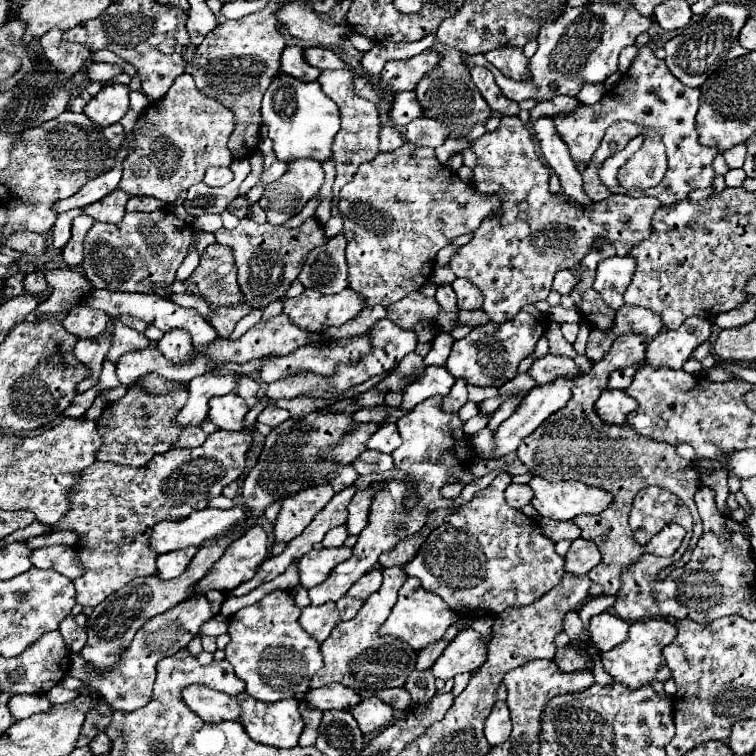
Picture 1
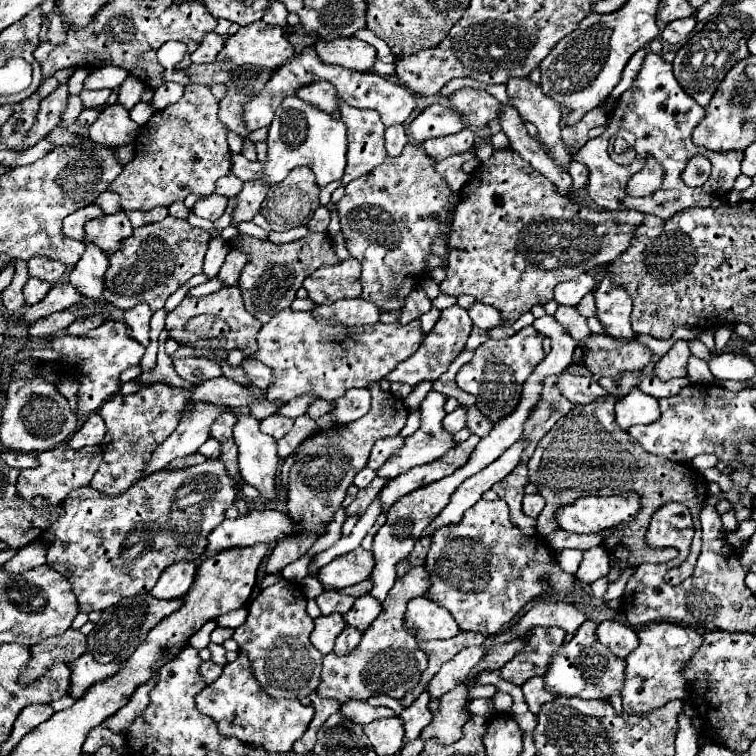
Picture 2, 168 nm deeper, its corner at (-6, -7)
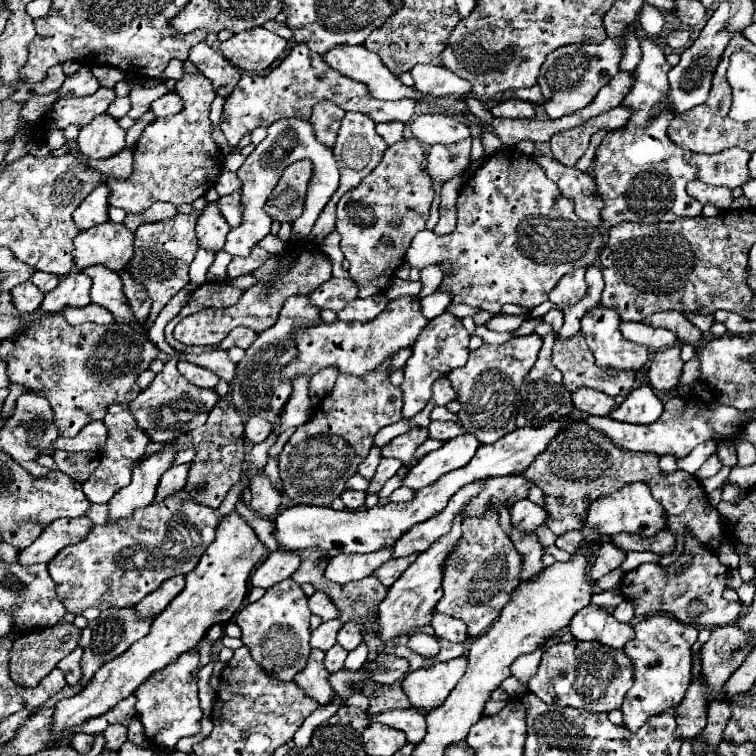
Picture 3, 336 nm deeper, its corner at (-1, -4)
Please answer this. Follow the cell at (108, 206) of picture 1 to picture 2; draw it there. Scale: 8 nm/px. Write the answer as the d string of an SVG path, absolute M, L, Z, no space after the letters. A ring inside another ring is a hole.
M118 210L116 214L104 214L100 218L86 222L86 238L96 242L106 254L116 252L120 246L120 240L128 238L132 234L132 224L124 210Z

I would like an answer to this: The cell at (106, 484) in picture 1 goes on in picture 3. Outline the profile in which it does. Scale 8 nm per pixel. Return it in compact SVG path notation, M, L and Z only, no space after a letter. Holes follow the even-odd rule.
M185 491L175 493L171 499L165 499L163 503L151 503L145 509L135 511L131 519L119 521L115 525L107 523L107 505L91 505L87 517L91 517L91 521L95 523L87 539L83 539L77 545L65 547L49 563L49 573L57 583L57 599L73 615L81 615L87 607L95 607L101 611L107 607L135 607L145 595L159 589L161 583L169 577L191 573L197 567L205 549L215 541L217 527L217 511L195 503L191 497L187 497Z

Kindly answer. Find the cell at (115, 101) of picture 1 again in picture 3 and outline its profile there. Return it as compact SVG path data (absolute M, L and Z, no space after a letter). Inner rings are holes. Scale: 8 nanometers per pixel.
M107 113L79 131L77 151L87 159L107 159L125 149L125 131Z

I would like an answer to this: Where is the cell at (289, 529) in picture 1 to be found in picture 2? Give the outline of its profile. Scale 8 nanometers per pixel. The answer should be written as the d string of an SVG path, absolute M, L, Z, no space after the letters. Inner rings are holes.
M378 382L368 386L372 392L372 408L360 420L348 422L342 436L324 438L324 434L314 434L304 440L298 458L290 470L290 492L288 492L288 516L294 522L296 534L284 538L276 544L268 558L266 572L278 572L286 564L298 560L314 542L316 534L334 518L342 500L346 496L348 486L352 484L356 472L360 472L370 456L370 450L378 438L388 438L400 434L406 424L408 410L400 398L392 396L390 392L382 392Z

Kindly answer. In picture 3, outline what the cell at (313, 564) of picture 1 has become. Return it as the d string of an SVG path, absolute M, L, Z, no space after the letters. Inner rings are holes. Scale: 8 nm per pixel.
M393 549L375 551L367 555L337 555L329 561L325 577L333 583L351 583L363 577L369 577L377 567L387 563L393 555Z

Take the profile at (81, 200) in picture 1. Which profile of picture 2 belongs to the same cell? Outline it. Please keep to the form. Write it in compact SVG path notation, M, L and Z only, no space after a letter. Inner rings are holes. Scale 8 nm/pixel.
M106 190L106 192L102 192L102 194L94 200L94 204L96 204L104 214L114 214L116 210L120 210L120 196L118 196L118 194L112 194L110 190Z

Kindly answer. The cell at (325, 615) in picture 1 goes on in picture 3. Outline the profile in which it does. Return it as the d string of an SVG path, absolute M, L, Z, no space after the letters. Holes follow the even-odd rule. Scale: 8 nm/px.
M337 619L321 623L315 631L311 631L311 647L329 651L337 643L337 633L341 629L341 623Z

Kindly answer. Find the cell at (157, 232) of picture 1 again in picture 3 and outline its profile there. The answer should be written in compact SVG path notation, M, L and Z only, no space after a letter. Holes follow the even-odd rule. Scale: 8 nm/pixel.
M193 211L189 215L179 213L171 219L165 219L163 223L147 223L135 231L135 255L129 261L127 269L131 271L131 275L135 275L135 279L139 279L139 283L147 287L147 293L153 299L149 323L153 323L167 301L189 283L189 265L199 249L199 241L195 235L195 223L199 215L201 211Z

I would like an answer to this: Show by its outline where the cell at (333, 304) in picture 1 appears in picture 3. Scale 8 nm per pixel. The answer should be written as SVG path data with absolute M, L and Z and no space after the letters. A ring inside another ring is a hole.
M371 295L367 299L353 299L351 303L347 303L345 309L341 309L337 315L341 321L371 321L375 319L383 307L387 307L387 297L385 295Z

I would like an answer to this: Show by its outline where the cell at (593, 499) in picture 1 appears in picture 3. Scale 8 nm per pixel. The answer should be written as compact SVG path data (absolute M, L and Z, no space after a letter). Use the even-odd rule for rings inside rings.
M629 483L619 493L597 499L587 513L585 525L597 535L617 535L617 533L637 533L641 537L653 537L659 531L667 529L665 509L659 501L653 499L649 487L645 483Z

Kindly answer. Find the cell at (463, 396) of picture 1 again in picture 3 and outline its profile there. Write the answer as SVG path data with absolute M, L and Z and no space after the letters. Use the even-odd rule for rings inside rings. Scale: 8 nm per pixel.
M431 421L429 425L429 437L437 439L437 441L449 441L457 435L463 435L463 427L459 427L459 423L439 423L439 421Z

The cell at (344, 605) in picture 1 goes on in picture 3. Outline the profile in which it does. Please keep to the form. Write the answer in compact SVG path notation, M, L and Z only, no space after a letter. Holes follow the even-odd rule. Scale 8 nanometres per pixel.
M335 645L331 647L327 653L325 653L325 667L329 673L335 673L343 667L345 663L345 657L347 657L347 651L341 647L341 645Z

